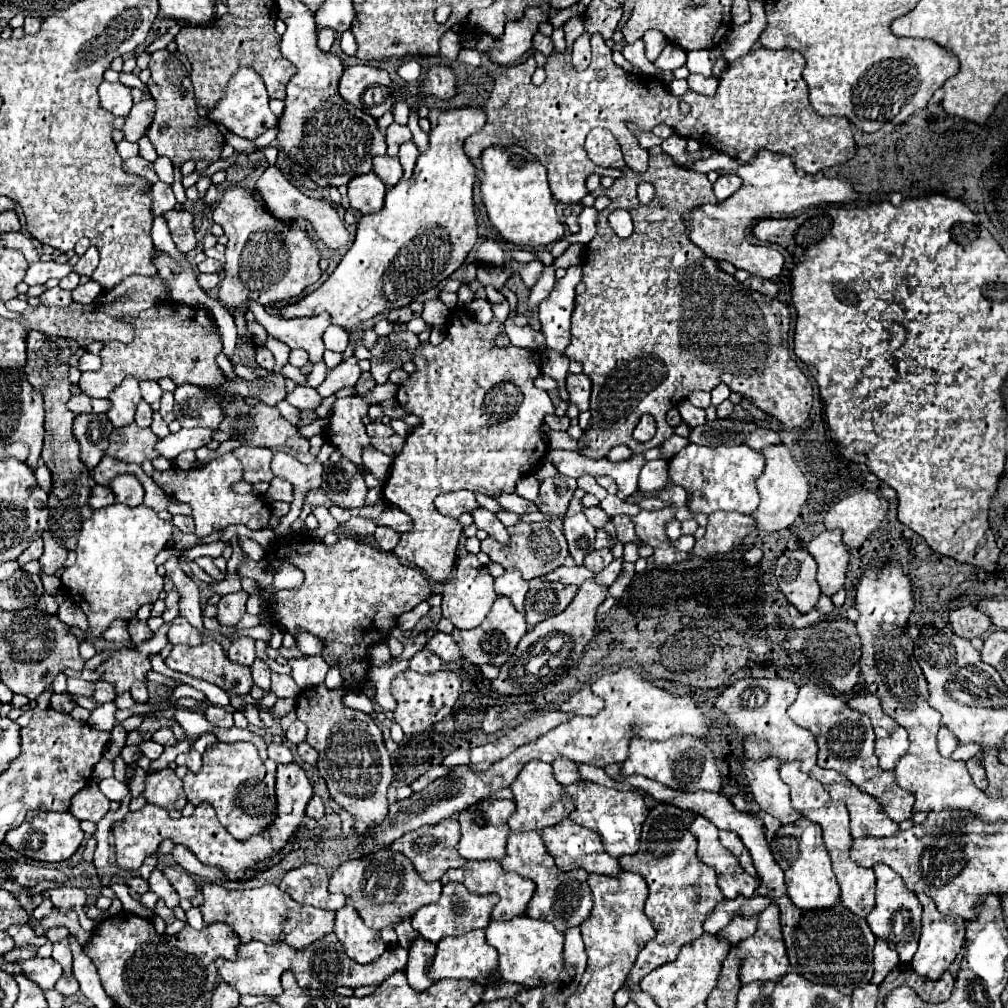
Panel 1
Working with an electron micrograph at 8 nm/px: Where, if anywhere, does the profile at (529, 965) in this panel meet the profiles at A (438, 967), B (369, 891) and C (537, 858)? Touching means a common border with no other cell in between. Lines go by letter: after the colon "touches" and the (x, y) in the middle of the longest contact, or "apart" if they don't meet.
A: touches (496, 951)
B: apart
C: touches (546, 921)

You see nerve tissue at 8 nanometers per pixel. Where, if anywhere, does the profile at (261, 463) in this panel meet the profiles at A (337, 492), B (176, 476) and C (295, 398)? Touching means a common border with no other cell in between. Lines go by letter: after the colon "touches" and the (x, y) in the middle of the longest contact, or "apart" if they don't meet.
A: apart
B: touches (241, 464)
C: apart

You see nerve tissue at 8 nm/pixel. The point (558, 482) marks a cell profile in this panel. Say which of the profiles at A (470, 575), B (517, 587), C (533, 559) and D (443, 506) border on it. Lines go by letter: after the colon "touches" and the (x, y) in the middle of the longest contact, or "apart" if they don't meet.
A: apart
B: apart
C: touches (554, 521)
D: apart

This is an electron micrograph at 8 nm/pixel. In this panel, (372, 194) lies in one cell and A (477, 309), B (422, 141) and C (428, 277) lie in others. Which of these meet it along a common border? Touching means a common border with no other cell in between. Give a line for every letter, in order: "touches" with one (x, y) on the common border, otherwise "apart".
A: apart
B: apart
C: touches (381, 207)

